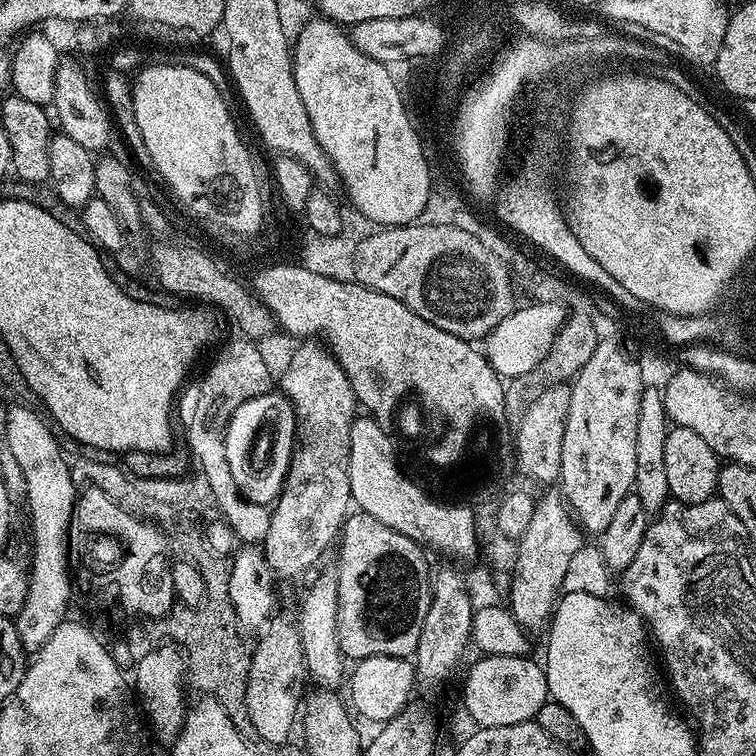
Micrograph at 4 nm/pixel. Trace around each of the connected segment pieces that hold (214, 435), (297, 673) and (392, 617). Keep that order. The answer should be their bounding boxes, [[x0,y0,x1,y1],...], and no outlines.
[[178,338,274,543],[245,618,306,745],[335,510,432,661]]

